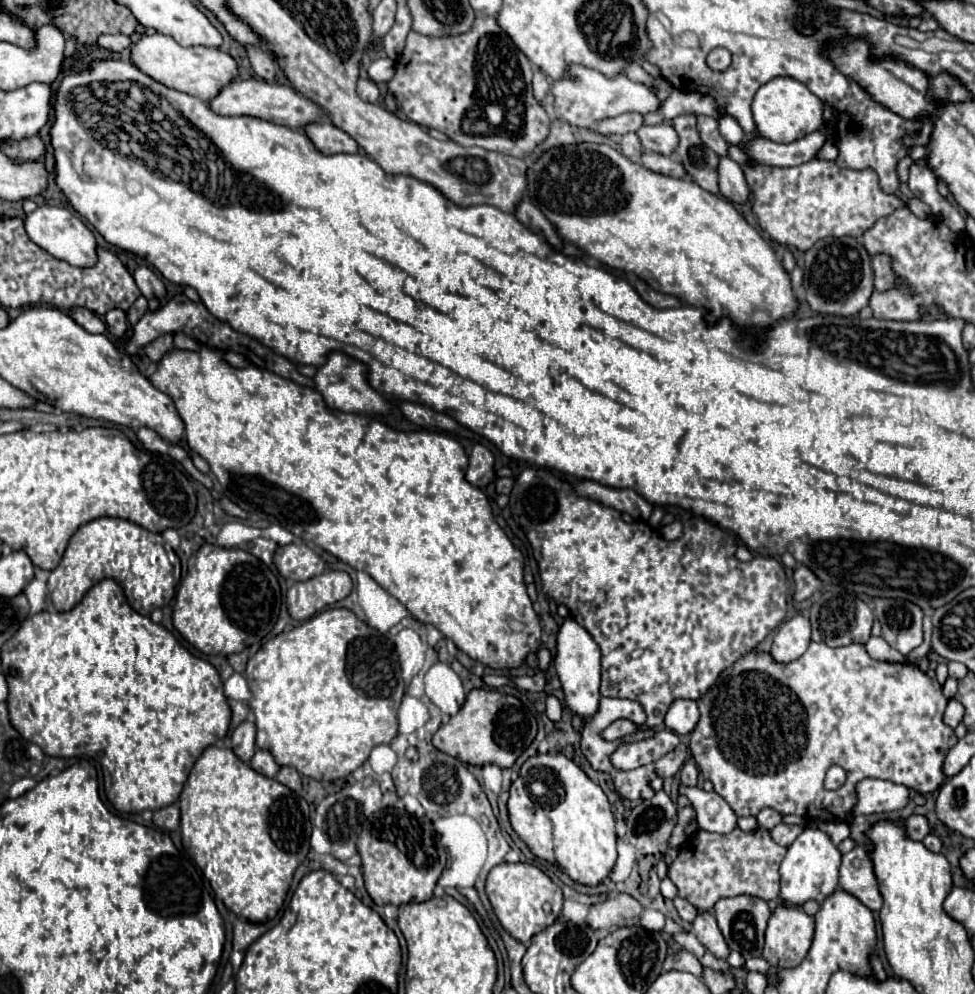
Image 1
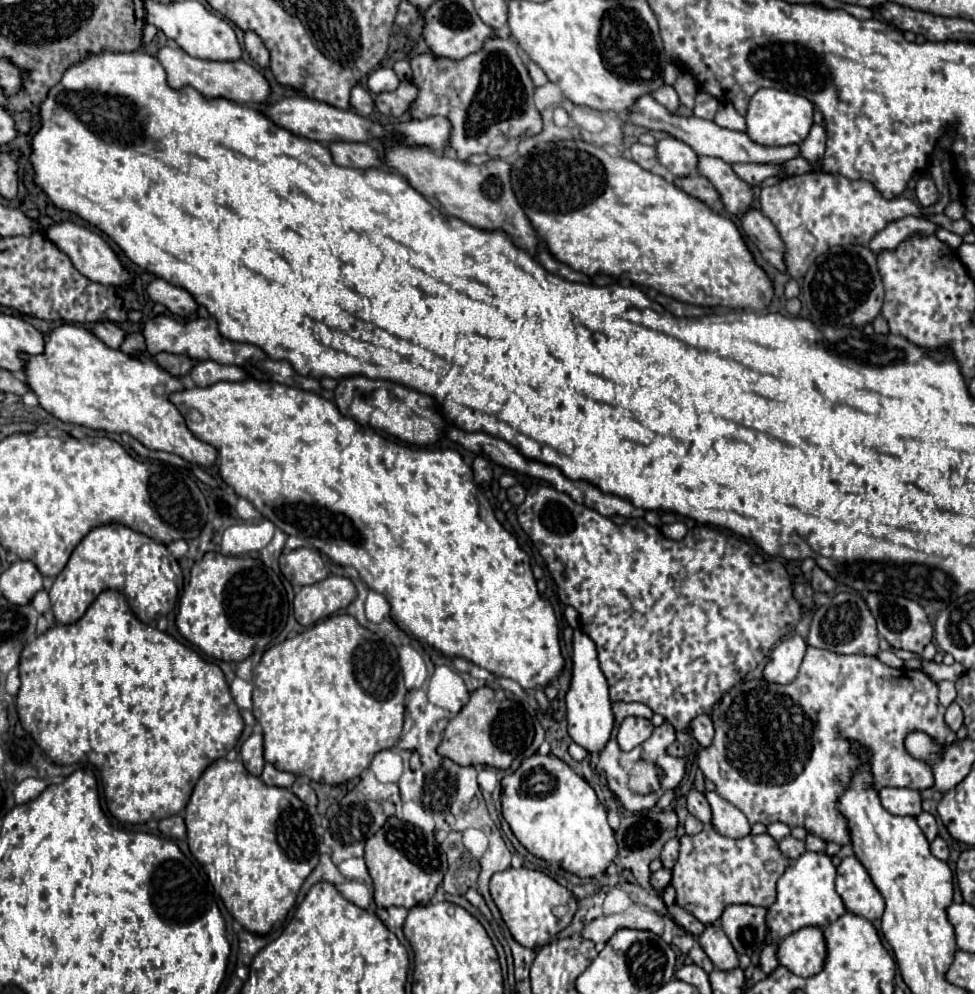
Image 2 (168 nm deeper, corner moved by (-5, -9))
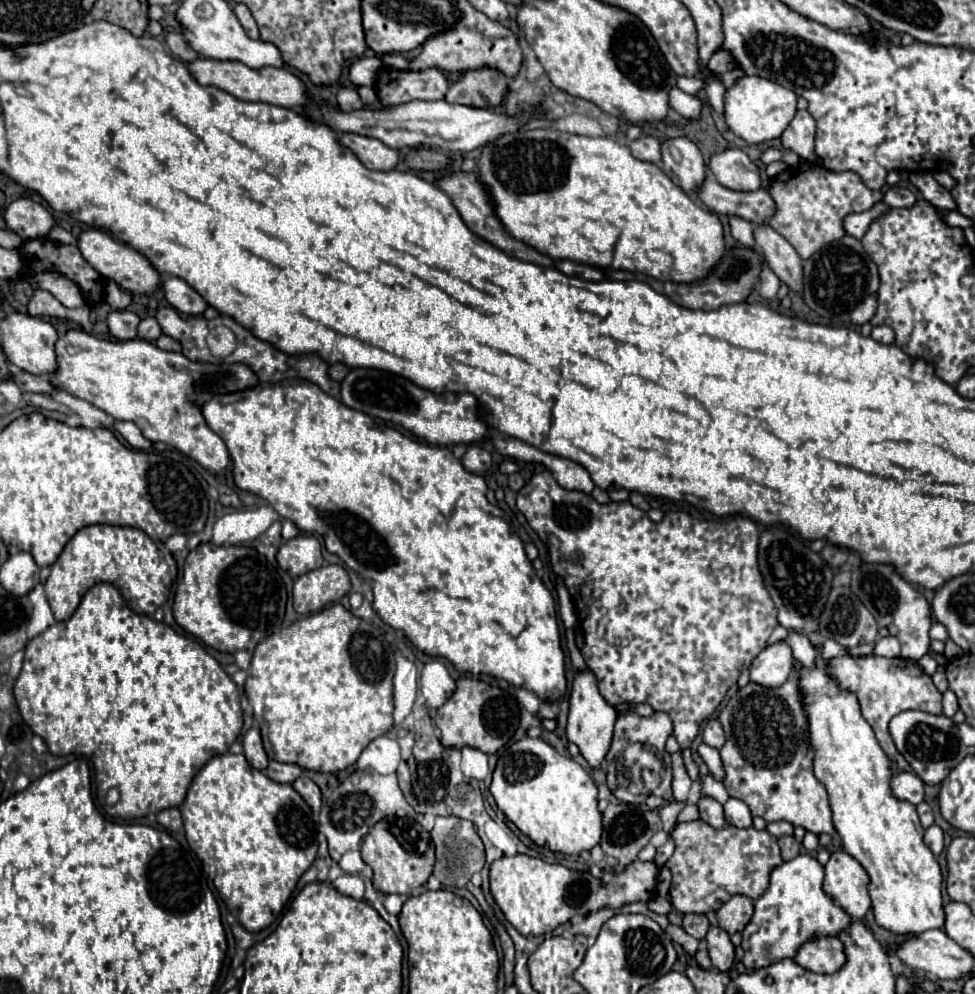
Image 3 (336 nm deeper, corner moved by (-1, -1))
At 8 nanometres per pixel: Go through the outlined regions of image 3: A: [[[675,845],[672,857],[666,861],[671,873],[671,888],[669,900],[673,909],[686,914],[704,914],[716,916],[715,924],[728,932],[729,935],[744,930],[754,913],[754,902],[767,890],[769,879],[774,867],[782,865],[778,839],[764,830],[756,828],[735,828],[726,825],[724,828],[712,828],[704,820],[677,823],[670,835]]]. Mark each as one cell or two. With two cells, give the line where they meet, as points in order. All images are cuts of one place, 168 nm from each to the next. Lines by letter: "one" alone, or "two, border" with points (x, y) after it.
A: two, border (754, 901), (747, 895), (735, 894), (725, 901), (713, 914)

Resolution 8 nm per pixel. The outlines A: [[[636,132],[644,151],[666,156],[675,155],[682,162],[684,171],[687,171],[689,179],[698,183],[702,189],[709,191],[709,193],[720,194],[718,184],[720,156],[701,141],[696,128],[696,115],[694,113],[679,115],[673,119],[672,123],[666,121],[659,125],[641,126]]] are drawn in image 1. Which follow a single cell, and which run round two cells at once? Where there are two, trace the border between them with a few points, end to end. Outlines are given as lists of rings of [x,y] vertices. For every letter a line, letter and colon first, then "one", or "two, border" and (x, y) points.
A: two, border (671, 123), (678, 137), (678, 144), (673, 152), (674, 154)

